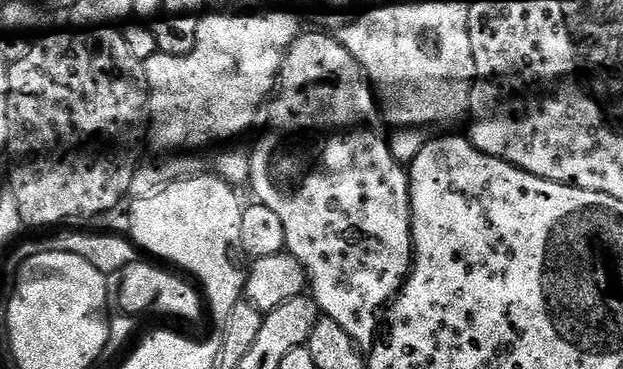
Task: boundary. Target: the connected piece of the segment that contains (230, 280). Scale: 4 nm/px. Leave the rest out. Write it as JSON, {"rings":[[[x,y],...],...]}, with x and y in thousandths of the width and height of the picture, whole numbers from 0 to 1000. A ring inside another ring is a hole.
{"rings":[[[348,474],[302,480],[297,491],[278,485],[234,534],[217,537],[210,547],[212,569],[205,577],[204,629],[210,650],[226,678],[231,672],[247,694],[260,696],[295,726],[299,737],[310,740],[316,751],[313,759],[324,775],[337,848],[340,837],[342,854],[353,875],[364,873],[374,837],[387,824],[395,770],[395,688],[388,669],[388,583],[393,558],[385,556],[385,534],[379,523],[384,520]]]}

